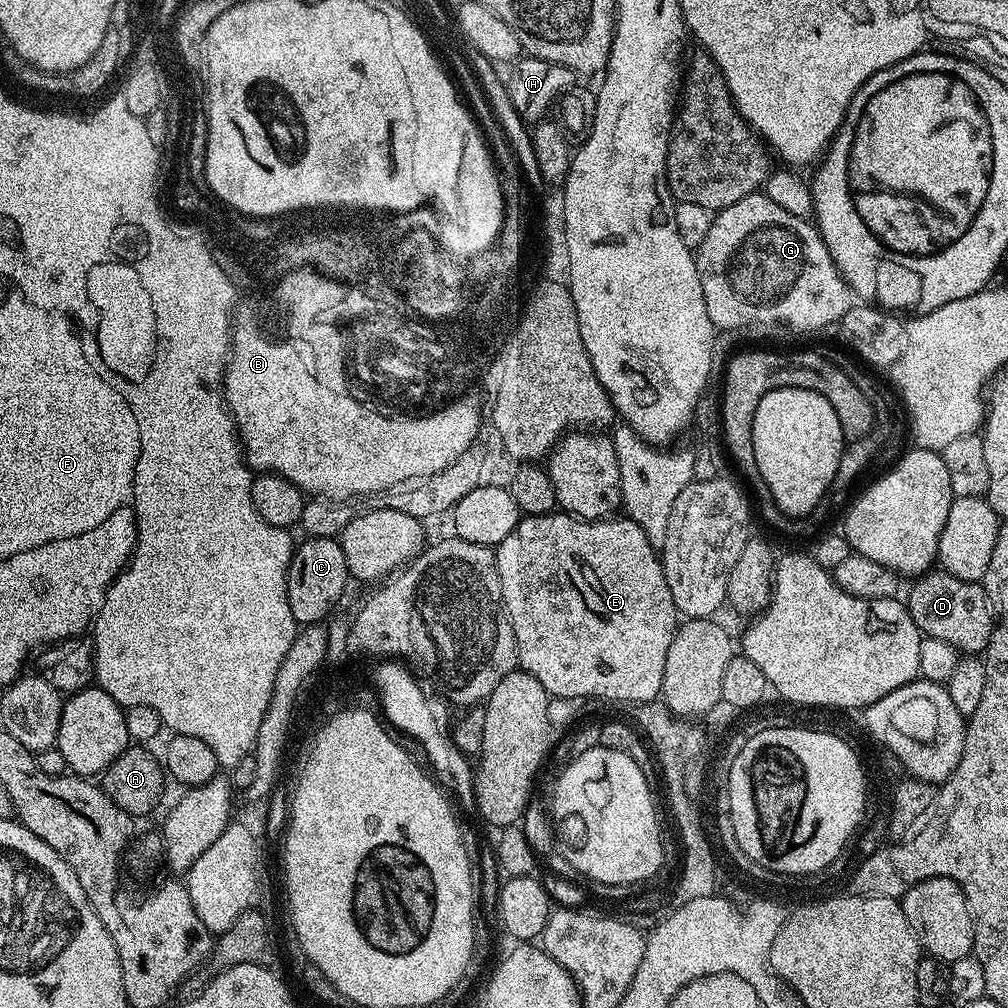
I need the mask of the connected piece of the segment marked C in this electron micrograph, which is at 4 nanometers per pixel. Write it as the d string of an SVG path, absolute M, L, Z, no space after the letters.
M309 536L295 545L288 567L288 597L290 610L297 625L316 626L332 612L332 607L344 596L344 587L350 584L346 554L342 554L339 539L330 536Z

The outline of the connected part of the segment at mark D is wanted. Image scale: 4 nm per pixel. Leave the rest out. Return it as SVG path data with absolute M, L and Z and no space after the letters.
M929 570L924 575L915 577L911 584L912 589L908 592L906 607L910 618L914 618L924 636L942 638L942 642L950 642L962 654L980 654L987 649L994 627L994 613L988 604L983 583L966 582L943 570Z

